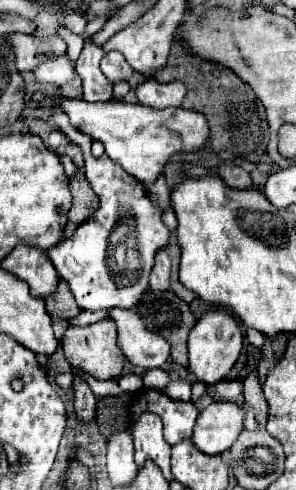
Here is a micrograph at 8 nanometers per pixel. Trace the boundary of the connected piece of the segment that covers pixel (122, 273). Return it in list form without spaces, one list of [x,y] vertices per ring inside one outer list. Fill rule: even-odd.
[[[52,110],[58,128],[82,148],[84,154],[84,174],[92,190],[100,198],[100,208],[84,222],[82,228],[74,232],[72,238],[62,240],[62,244],[50,250],[50,260],[70,286],[80,310],[106,310],[112,306],[134,308],[138,298],[148,288],[148,274],[154,264],[154,250],[162,248],[170,240],[170,230],[162,224],[162,208],[150,202],[144,186],[130,174],[126,174],[118,164],[114,164],[106,154],[94,158],[90,154],[90,138],[74,130],[64,114]]]

